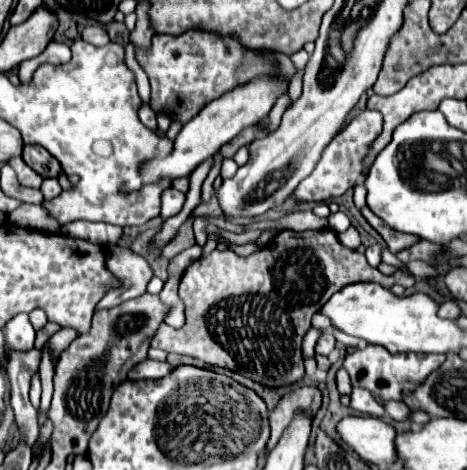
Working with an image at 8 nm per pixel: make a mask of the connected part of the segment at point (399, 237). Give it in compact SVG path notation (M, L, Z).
M362 208L362 216L364 216L364 218L368 220L368 224L384 238L384 242L386 242L386 246L390 248L392 254L398 254L400 250L406 250L406 248L410 248L412 244L420 242L418 236L408 236L408 234L404 234L404 232L396 232L396 230L388 228L376 214L370 212L370 208Z

